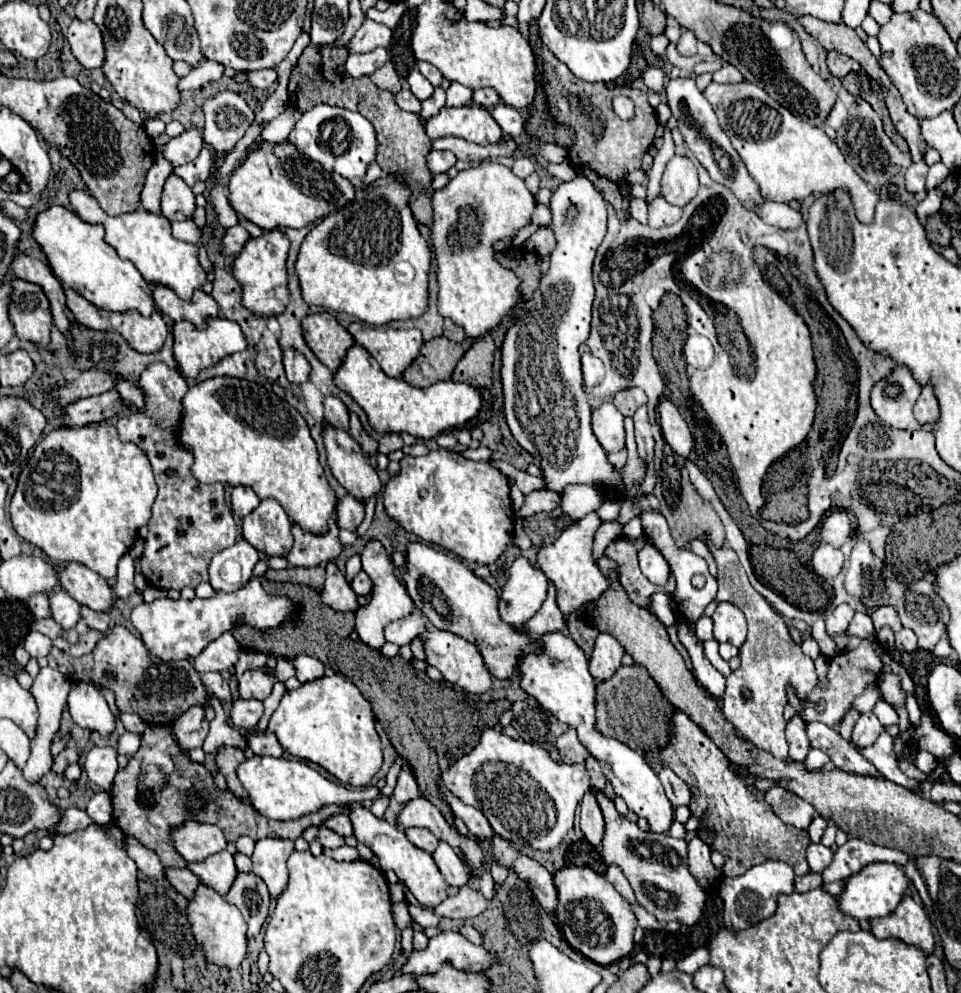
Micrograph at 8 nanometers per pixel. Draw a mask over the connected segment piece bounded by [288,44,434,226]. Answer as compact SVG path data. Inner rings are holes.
M308 44L306 46L306 50L302 52L302 56L300 56L300 60L298 60L298 64L292 68L292 74L290 74L290 82L288 82L288 96L290 96L290 104L294 106L294 108L298 108L300 112L308 112L308 110L312 110L312 106L316 106L316 104L330 104L330 106L338 106L338 108L348 108L348 110L356 110L364 116L364 118L368 118L370 122L372 122L372 126L374 126L374 130L376 130L376 138L378 138L378 154L376 154L376 160L378 160L378 164L380 164L380 168L382 168L382 172L390 172L390 174L404 174L406 176L406 180L408 180L408 184L412 186L412 212L414 212L414 218L420 222L420 224L424 224L424 226L432 226L432 194L434 194L434 188L432 188L432 172L428 170L428 164L426 164L426 156L428 156L428 152L432 150L432 140L428 138L428 134L424 132L424 124L422 124L422 120L420 120L420 116L418 114L414 114L414 112L406 112L406 110L400 110L398 108L398 104L394 102L394 96L388 92L388 90L380 90L380 88L376 88L374 84L372 84L372 80L368 78L368 76L364 76L364 78L348 78L348 76L338 76L338 74L334 74L334 68L336 66L340 66L340 64L344 64L344 60L346 60L346 56L348 56L348 50L346 50L348 46L344 46L344 48L336 48L336 46L324 46L322 48L322 52L316 48L316 46L312 46L312 44ZM328 58L336 58L336 66L332 66L332 70L328 70Z

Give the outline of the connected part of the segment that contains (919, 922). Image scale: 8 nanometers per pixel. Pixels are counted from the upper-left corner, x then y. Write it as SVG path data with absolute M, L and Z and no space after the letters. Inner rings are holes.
M908 894L902 896L902 902L892 914L870 920L870 926L876 938L900 938L902 942L922 948L926 954L930 954L936 944L932 924L924 908L918 902L914 902Z

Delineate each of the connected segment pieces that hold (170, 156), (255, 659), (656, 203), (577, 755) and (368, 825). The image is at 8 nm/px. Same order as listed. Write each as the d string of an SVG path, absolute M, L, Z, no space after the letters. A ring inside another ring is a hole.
M186 128L180 136L172 138L166 148L162 150L164 158L170 160L174 166L180 166L184 162L190 162L198 156L200 148L202 148L204 140L202 140L202 132L198 128Z
M243 649L240 652L239 660L235 666L235 676L237 679L242 676L242 674L247 670L255 670L261 669L263 666L267 664L268 657L266 654L253 650L245 650ZM243 653L244 654L244 662L243 662Z
M656 196L650 204L648 204L648 218L650 218L650 226L652 228L662 228L662 226L672 226L674 222L678 222L682 216L682 208L668 204L662 196Z
M568 728L556 742L556 748L560 752L560 758L564 764L576 764L576 762L584 762L584 758L588 758L588 750L582 746L582 742L578 740L578 734L574 728Z
M346 804L344 808L348 810L348 818L352 822L356 840L366 844L380 858L382 870L392 868L396 872L396 876L406 884L406 888L414 894L414 898L422 906L434 908L434 906L438 906L446 898L446 890L448 890L449 885L444 882L436 862L432 860L432 856L428 852L416 848L412 842L408 842L408 838L406 838L406 834L402 830L398 830L396 826L388 824L382 818L376 818L368 808L364 808L360 804Z

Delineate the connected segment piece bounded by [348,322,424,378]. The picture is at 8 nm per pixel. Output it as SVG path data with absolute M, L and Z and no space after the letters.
M352 322L348 332L370 356L376 358L384 374L400 378L404 368L418 356L422 346L422 334L416 328L410 330L376 330L364 322Z

